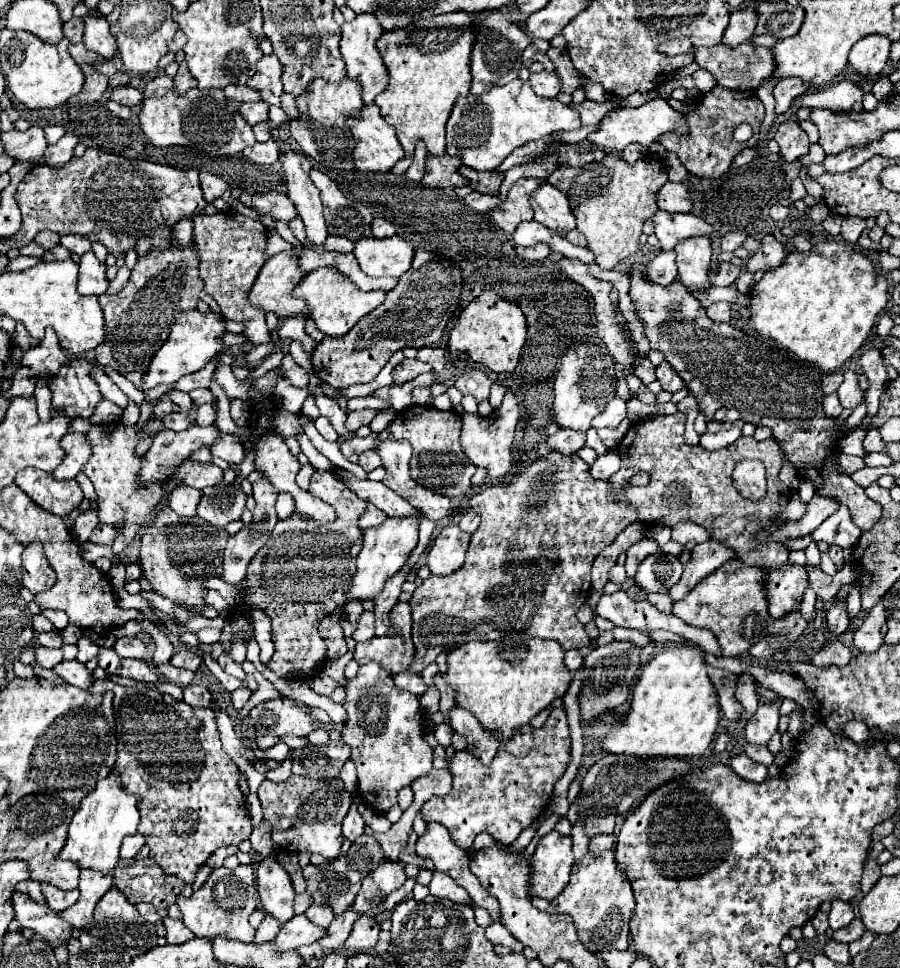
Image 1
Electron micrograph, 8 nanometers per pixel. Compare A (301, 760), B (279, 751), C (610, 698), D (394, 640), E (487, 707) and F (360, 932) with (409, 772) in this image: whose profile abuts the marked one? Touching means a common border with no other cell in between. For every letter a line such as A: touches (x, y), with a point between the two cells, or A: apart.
A: touches (348, 745)
B: apart
C: apart
D: touches (379, 664)
E: apart
F: apart

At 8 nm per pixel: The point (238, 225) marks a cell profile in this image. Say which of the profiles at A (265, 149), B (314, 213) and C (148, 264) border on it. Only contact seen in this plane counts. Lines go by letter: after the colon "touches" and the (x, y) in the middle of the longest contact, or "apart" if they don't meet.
A: apart
B: apart
C: touches (198, 265)

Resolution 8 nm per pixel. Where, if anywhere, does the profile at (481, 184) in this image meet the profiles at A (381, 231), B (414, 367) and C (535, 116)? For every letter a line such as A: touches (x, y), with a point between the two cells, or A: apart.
A: apart
B: apart
C: touches (477, 169)

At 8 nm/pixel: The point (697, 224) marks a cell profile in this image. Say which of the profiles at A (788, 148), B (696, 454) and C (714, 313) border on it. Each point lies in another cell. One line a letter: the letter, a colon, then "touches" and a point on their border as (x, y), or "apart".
A: apart
B: apart
C: apart

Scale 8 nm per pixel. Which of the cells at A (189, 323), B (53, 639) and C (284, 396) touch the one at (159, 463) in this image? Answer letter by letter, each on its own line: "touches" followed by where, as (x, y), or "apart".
A: apart
B: apart
C: apart

